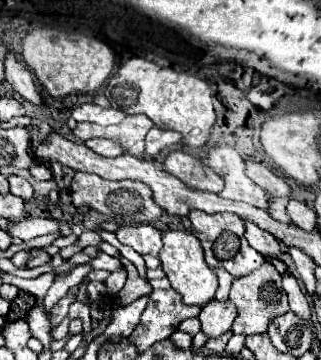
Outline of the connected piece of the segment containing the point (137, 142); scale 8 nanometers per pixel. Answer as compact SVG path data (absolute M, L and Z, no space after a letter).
M129 115L119 125L111 127L99 127L95 123L83 123L83 127L91 127L91 137L103 137L103 139L115 139L119 141L131 155L143 157L145 155L145 135L153 127L151 119L147 115Z

